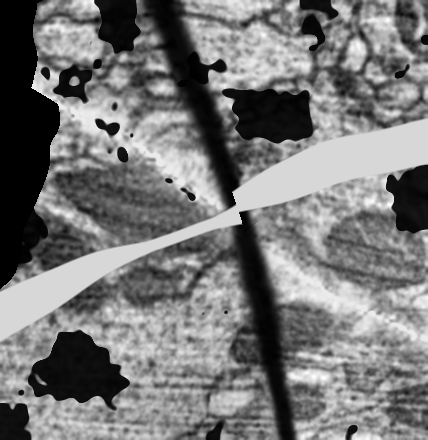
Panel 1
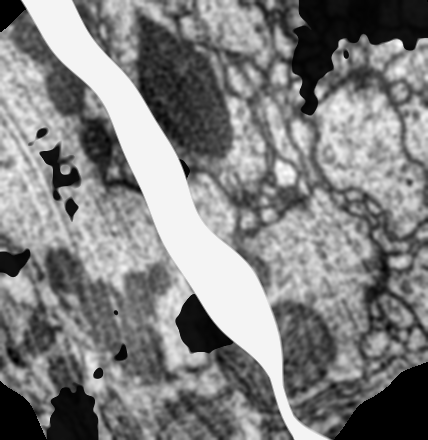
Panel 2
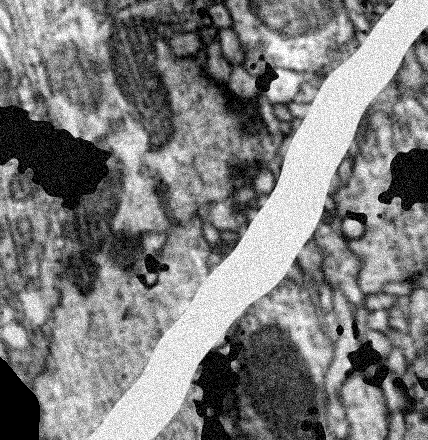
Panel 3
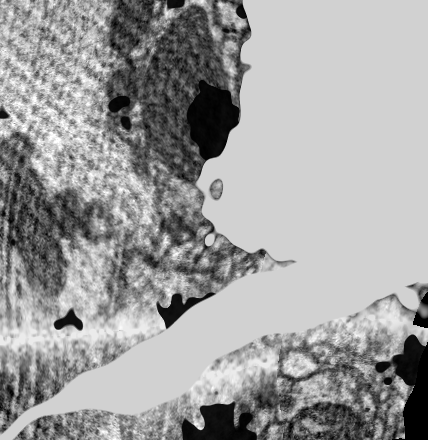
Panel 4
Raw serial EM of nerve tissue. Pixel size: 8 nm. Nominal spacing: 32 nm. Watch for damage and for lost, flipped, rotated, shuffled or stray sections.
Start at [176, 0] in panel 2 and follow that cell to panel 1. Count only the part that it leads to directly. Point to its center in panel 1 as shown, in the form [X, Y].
[58, 145]

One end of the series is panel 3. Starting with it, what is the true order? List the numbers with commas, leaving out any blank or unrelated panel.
3, 4, 1, 2

